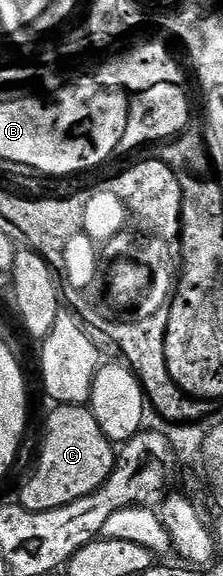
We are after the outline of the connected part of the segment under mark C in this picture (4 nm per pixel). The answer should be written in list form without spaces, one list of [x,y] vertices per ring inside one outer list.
[[[62,405],[55,409],[48,418],[48,431],[40,450],[40,467],[21,488],[18,498],[19,505],[34,512],[62,508],[62,504],[93,494],[107,480],[118,461],[113,442],[104,435],[102,428],[98,428],[98,420],[91,409]]]

